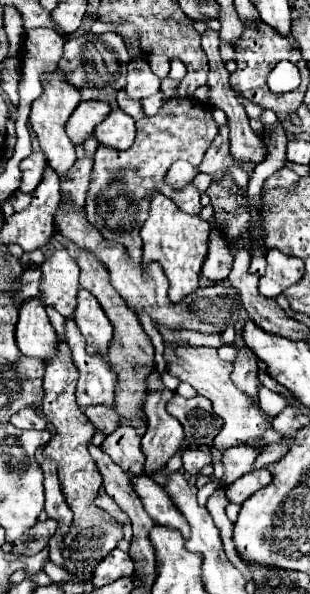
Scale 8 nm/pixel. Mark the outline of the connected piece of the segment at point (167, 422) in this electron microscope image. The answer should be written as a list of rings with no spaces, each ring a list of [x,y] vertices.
[[[154,369],[148,377],[148,395],[146,395],[146,403],[144,403],[144,415],[146,415],[146,423],[148,423],[148,431],[142,437],[142,451],[146,453],[146,475],[150,475],[152,471],[160,471],[162,463],[168,463],[168,459],[182,449],[184,443],[184,431],[182,425],[178,423],[178,419],[174,419],[168,411],[166,411],[166,403],[174,397],[174,391],[168,391],[162,383],[162,375],[158,373],[158,369]]]

